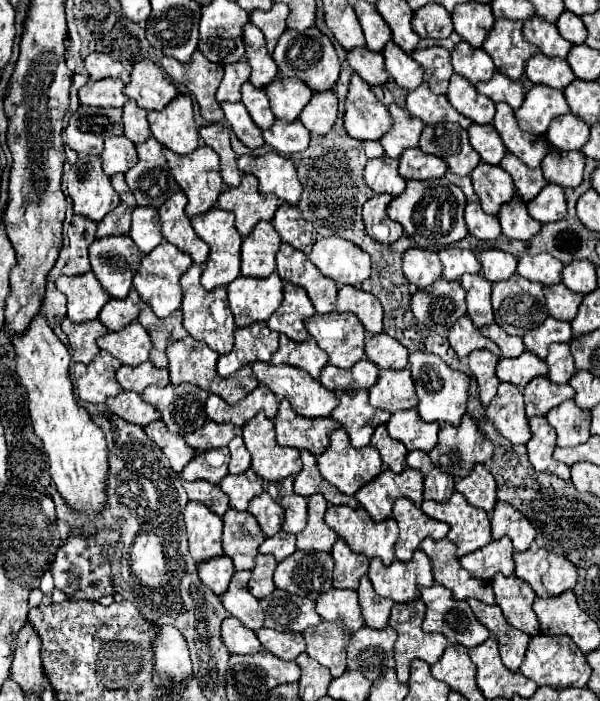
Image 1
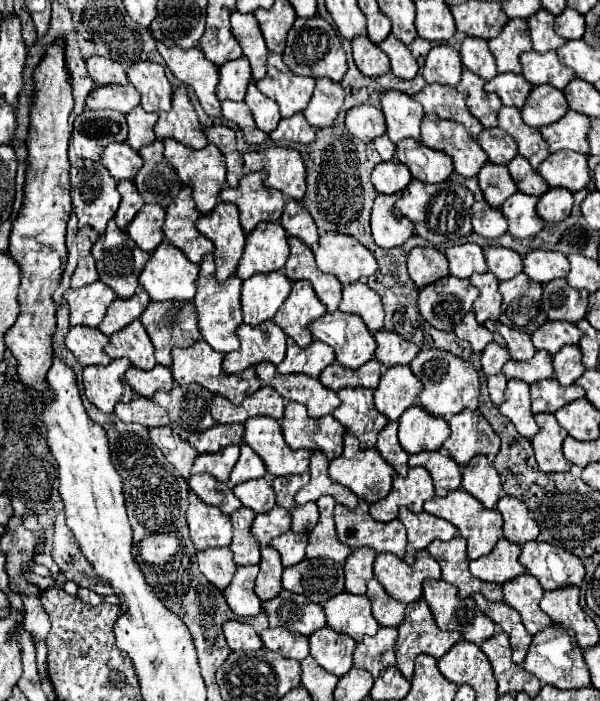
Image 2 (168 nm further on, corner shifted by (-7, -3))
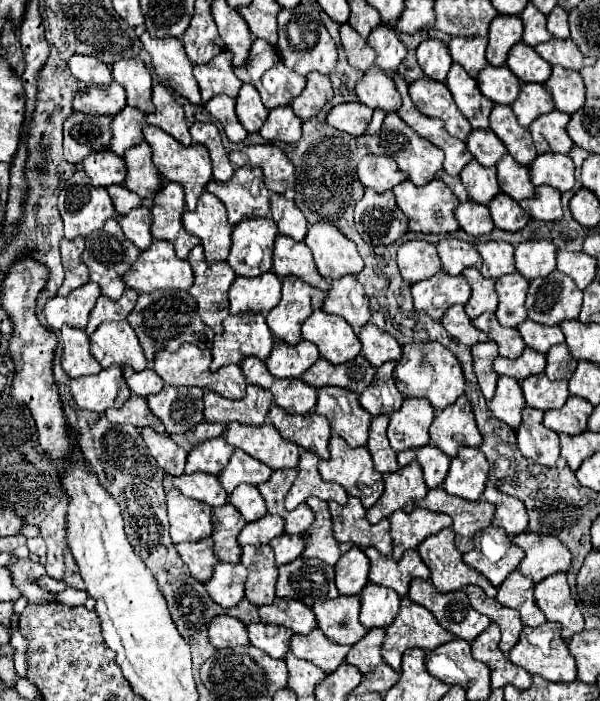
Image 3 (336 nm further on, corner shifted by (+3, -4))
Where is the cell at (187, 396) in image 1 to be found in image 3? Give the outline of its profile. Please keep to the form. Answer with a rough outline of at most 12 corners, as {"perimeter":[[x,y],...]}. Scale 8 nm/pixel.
{"perimeter":[[165,386],[151,394],[151,412],[167,434],[203,420],[201,388]]}

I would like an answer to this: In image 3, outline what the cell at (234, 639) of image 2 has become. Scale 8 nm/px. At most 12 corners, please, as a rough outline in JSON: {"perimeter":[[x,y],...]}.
{"perimeter":[[221,614],[209,624],[215,648],[247,644],[239,618]]}

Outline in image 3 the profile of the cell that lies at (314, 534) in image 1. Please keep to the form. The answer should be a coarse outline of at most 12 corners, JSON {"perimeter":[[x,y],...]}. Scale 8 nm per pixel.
{"perimeter":[[309,498],[315,522],[303,534],[303,558],[333,566],[353,544],[333,538],[325,500]]}

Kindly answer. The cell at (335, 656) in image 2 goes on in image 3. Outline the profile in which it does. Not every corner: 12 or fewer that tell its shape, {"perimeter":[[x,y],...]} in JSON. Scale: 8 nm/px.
{"perimeter":[[319,628],[293,634],[289,652],[325,674],[337,670],[351,646],[325,638]]}

